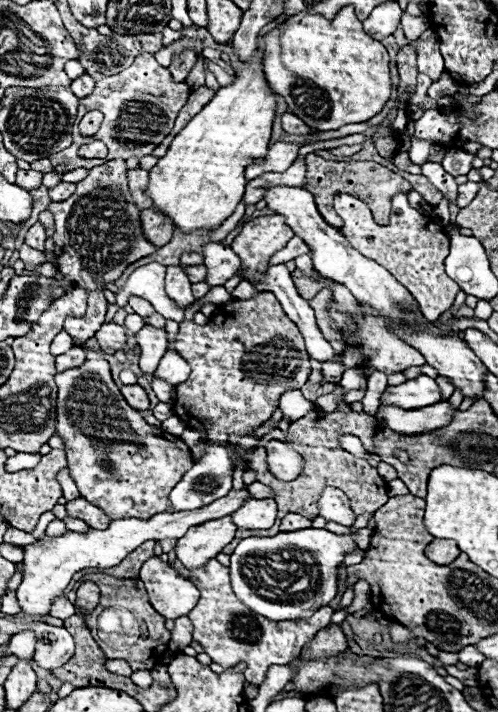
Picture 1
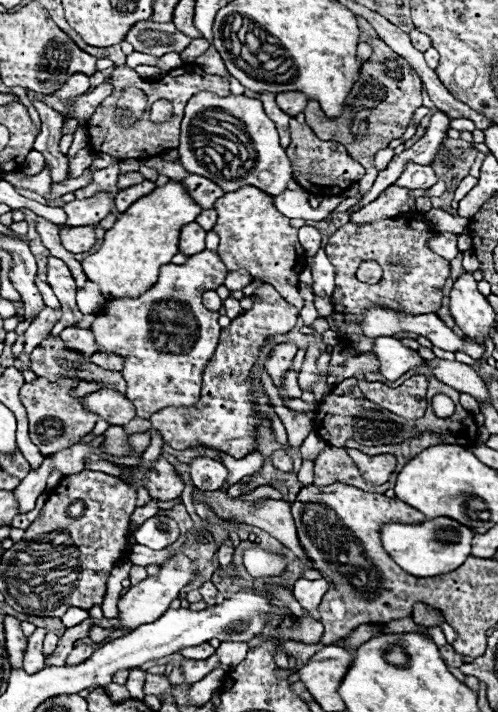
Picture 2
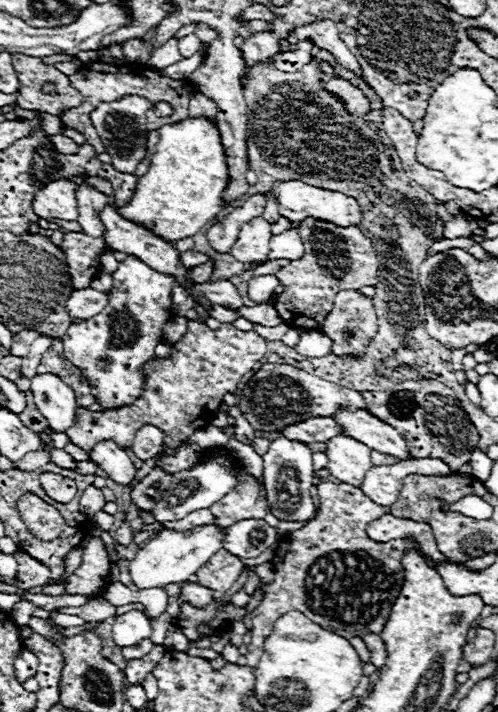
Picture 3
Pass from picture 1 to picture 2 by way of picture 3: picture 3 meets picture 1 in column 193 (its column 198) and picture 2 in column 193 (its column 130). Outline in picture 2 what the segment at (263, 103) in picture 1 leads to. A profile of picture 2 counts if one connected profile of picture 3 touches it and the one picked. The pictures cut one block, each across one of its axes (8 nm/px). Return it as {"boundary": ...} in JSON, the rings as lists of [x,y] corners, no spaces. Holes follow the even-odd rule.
{"boundary":[[[170,178],[164,186],[156,186],[154,192],[142,196],[126,212],[122,212],[122,216],[116,220],[116,224],[106,232],[100,250],[82,262],[88,280],[92,280],[100,286],[106,300],[122,298],[122,296],[132,296],[132,298],[140,296],[158,280],[160,266],[170,264],[172,256],[178,254],[178,236],[180,236],[182,226],[186,226],[190,220],[196,220],[196,216],[200,212],[202,212],[202,208],[198,204],[194,204],[194,198],[182,188],[182,180]]]}

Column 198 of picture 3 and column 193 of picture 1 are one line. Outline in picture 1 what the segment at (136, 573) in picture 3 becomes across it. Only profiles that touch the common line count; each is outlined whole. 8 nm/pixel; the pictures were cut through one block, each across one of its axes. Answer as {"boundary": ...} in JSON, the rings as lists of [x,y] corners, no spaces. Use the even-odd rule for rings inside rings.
{"boundary":[[[230,516],[198,524],[178,540],[176,558],[190,570],[200,568],[234,540],[234,532],[236,524]]]}

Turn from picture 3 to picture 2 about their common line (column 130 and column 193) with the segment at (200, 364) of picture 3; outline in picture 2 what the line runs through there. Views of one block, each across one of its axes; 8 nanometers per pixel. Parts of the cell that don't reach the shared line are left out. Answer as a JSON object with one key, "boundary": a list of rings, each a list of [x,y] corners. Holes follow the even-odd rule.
{"boundary":[[[270,284],[258,286],[252,296],[258,298],[254,306],[234,318],[228,328],[222,328],[214,358],[210,358],[210,364],[206,364],[206,372],[202,374],[202,394],[198,402],[186,408],[164,408],[152,416],[152,426],[162,432],[168,446],[186,450],[188,446],[204,444],[222,450],[236,460],[256,450],[262,410],[256,406],[256,398],[252,396],[256,390],[252,384],[252,368],[258,364],[260,352],[270,338],[294,330],[298,310],[290,302],[282,300]]]}

